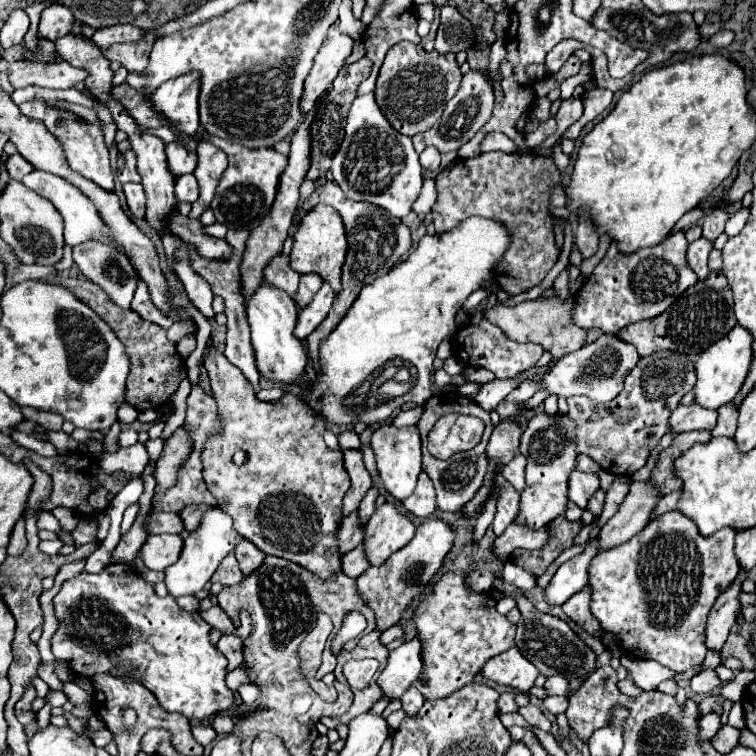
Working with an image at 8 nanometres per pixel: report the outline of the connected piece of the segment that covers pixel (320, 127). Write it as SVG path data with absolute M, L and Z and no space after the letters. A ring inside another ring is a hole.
M362 58L354 64L346 64L342 68L342 72L338 74L338 78L334 80L332 84L332 90L326 92L326 96L322 96L322 100L318 100L316 104L316 116L314 116L314 122L310 126L310 136L312 136L312 150L310 150L310 156L312 156L312 166L306 174L306 180L320 180L326 176L326 172L330 170L330 162L332 162L332 156L338 152L340 144L345 137L345 125L346 116L348 116L348 110L350 110L350 104L352 100L356 98L356 88L358 84L370 74L370 60L368 58Z

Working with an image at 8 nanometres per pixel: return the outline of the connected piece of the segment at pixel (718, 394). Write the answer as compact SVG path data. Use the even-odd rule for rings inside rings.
M736 326L728 336L724 336L722 340L714 342L710 348L706 348L698 362L696 362L696 402L704 408L720 408L722 404L728 404L730 400L734 400L734 396L738 396L738 392L742 390L742 384L750 372L750 364L752 364L752 344L754 344L754 336L750 334L748 328Z

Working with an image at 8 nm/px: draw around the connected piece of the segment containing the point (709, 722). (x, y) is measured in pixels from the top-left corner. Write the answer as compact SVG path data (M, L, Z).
M706 714L702 718L702 728L700 728L700 734L704 736L702 740L712 740L714 732L718 732L720 728L720 716L718 714Z

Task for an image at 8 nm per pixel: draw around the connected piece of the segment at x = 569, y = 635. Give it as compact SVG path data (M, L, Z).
M514 596L514 600L522 612L516 632L516 646L522 656L526 656L538 668L542 676L550 678L560 674L568 680L582 680L582 676L596 670L596 654L592 652L592 648L586 646L584 640L580 640L580 636L568 626L566 620L538 612L526 598Z

